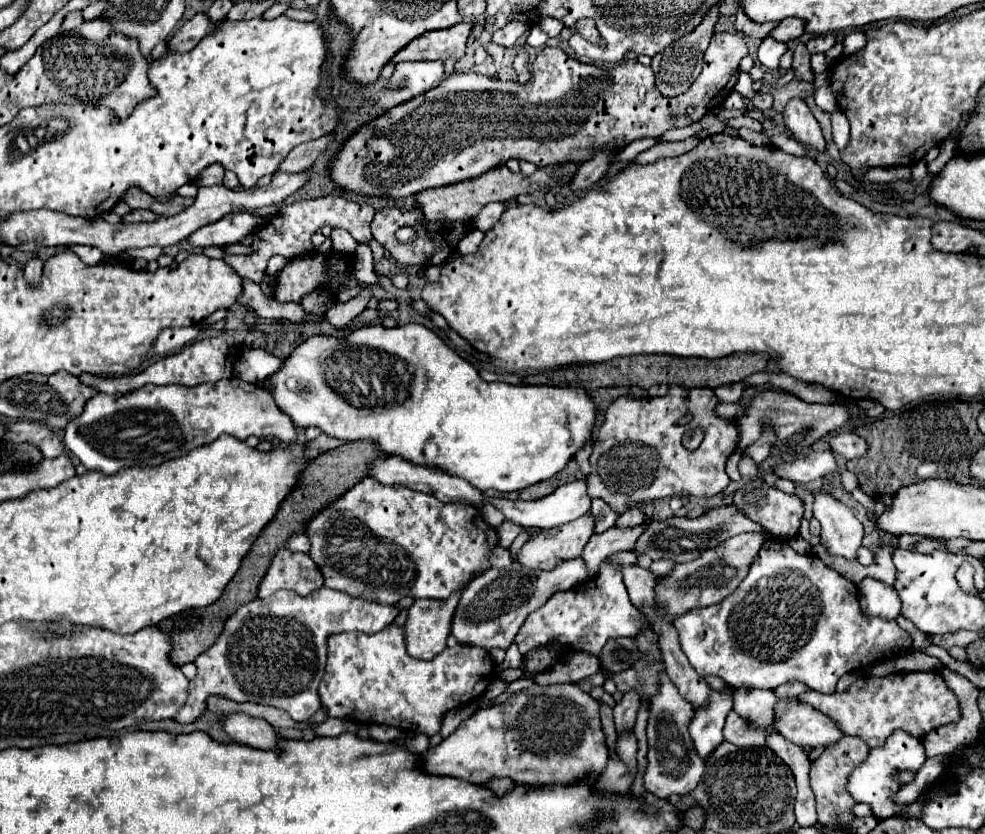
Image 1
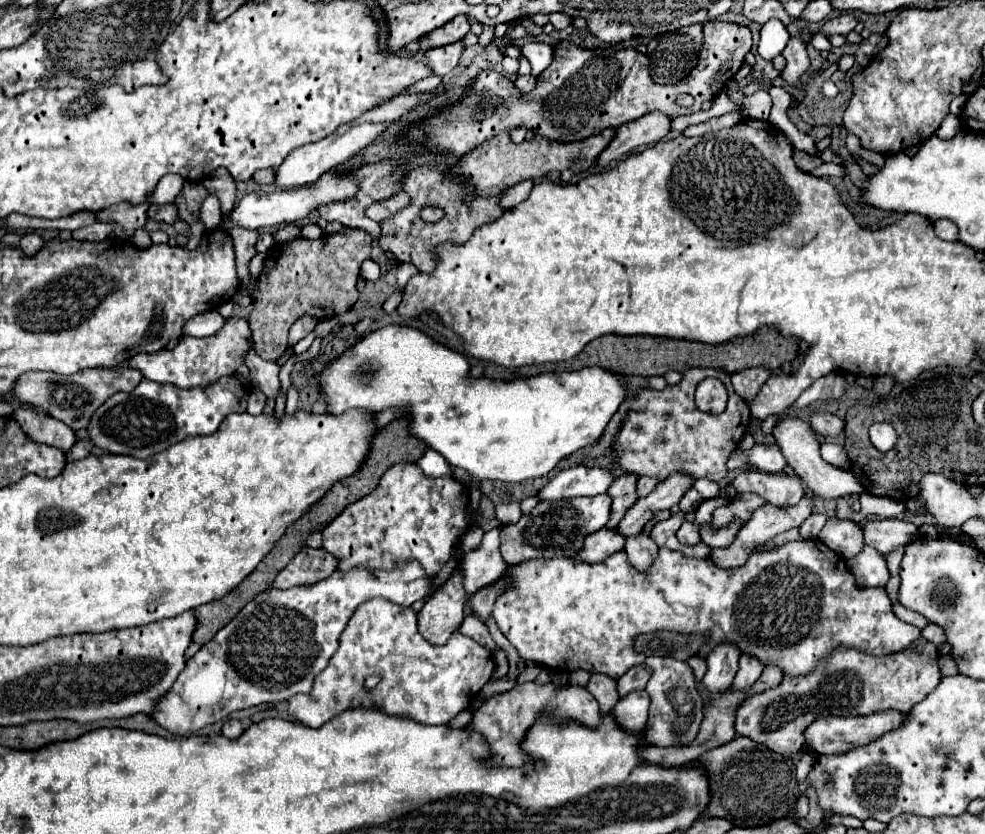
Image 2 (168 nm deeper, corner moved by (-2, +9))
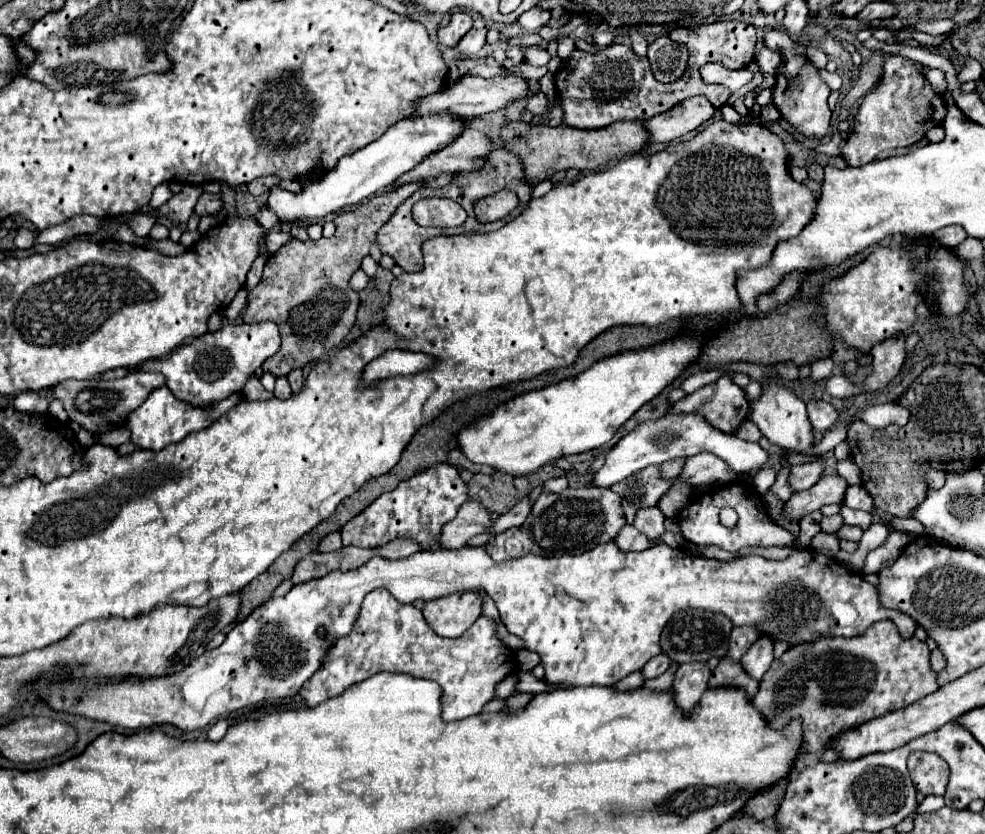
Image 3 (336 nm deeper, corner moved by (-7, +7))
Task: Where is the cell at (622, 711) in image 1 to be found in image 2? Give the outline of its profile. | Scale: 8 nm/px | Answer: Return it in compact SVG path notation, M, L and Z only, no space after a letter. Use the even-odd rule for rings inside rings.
M638 664L630 668L620 680L618 680L618 692L620 696L626 696L632 690L642 690L650 678L652 670L648 670L648 664Z

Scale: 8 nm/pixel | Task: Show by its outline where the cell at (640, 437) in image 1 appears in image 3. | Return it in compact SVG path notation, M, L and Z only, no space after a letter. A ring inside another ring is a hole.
M729 376L719 378L693 394L675 402L671 414L701 414L709 424L725 434L735 434L749 416L749 400L743 388L733 384Z

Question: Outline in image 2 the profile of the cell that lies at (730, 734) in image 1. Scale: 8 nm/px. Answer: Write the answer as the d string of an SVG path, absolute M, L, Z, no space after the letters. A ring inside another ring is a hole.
M922 636L916 638L912 646L892 656L870 656L860 650L840 648L834 650L832 656L828 654L812 674L784 674L776 688L750 696L738 708L736 734L752 738L786 758L794 758L804 748L804 730L814 722L814 718L864 716L880 710L898 710L906 714L940 684L940 678L938 650Z

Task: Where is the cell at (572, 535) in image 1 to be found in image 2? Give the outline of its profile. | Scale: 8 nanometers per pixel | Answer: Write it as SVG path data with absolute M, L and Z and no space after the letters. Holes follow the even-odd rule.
M608 494L568 498L564 502L538 502L530 514L524 514L516 524L508 524L500 530L500 554L508 564L520 564L528 558L574 556L588 534L606 526L610 518L610 504L612 498Z

